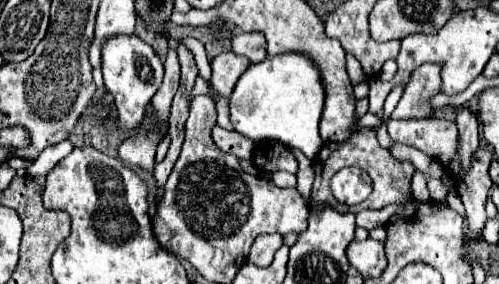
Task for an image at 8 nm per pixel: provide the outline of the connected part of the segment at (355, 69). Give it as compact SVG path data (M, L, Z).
M346 56L348 58L348 64L346 64L346 68L348 68L348 76L350 76L350 80L352 80L352 84L358 84L358 82L362 82L362 80L366 80L366 76L364 76L364 72L362 72L362 66L360 66L360 62L358 60L354 60L354 56Z

